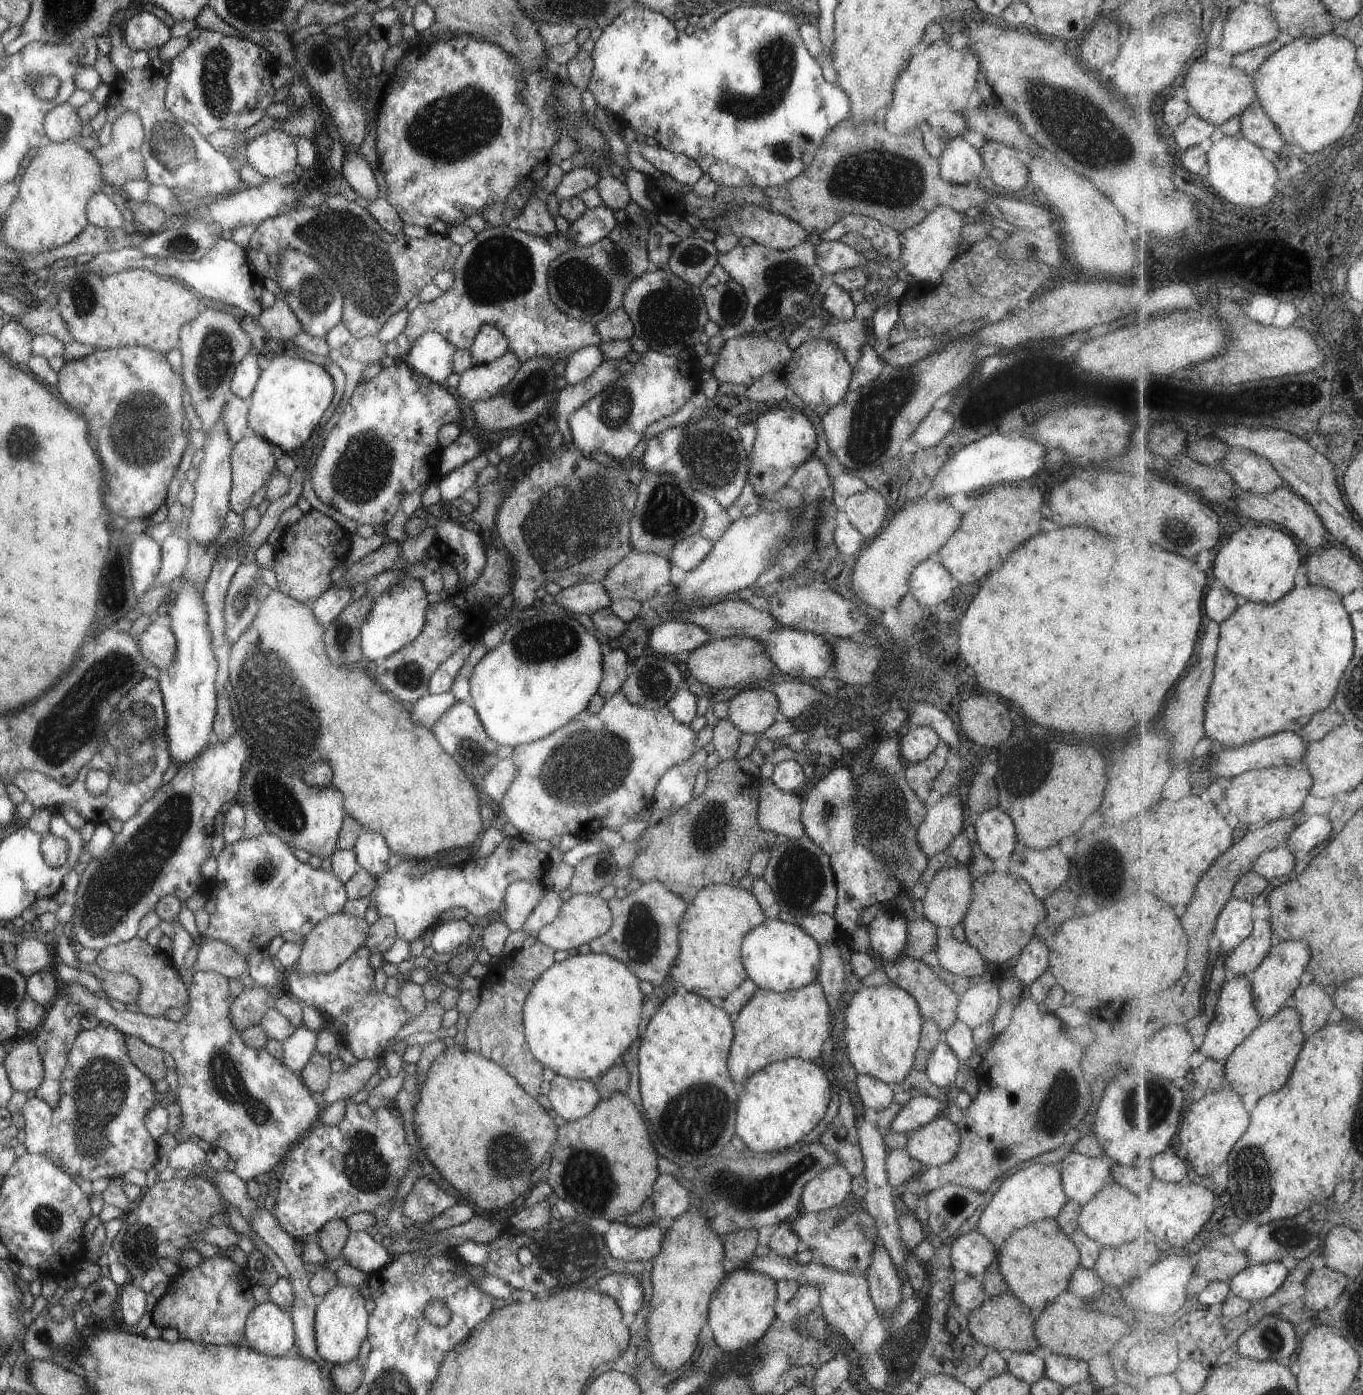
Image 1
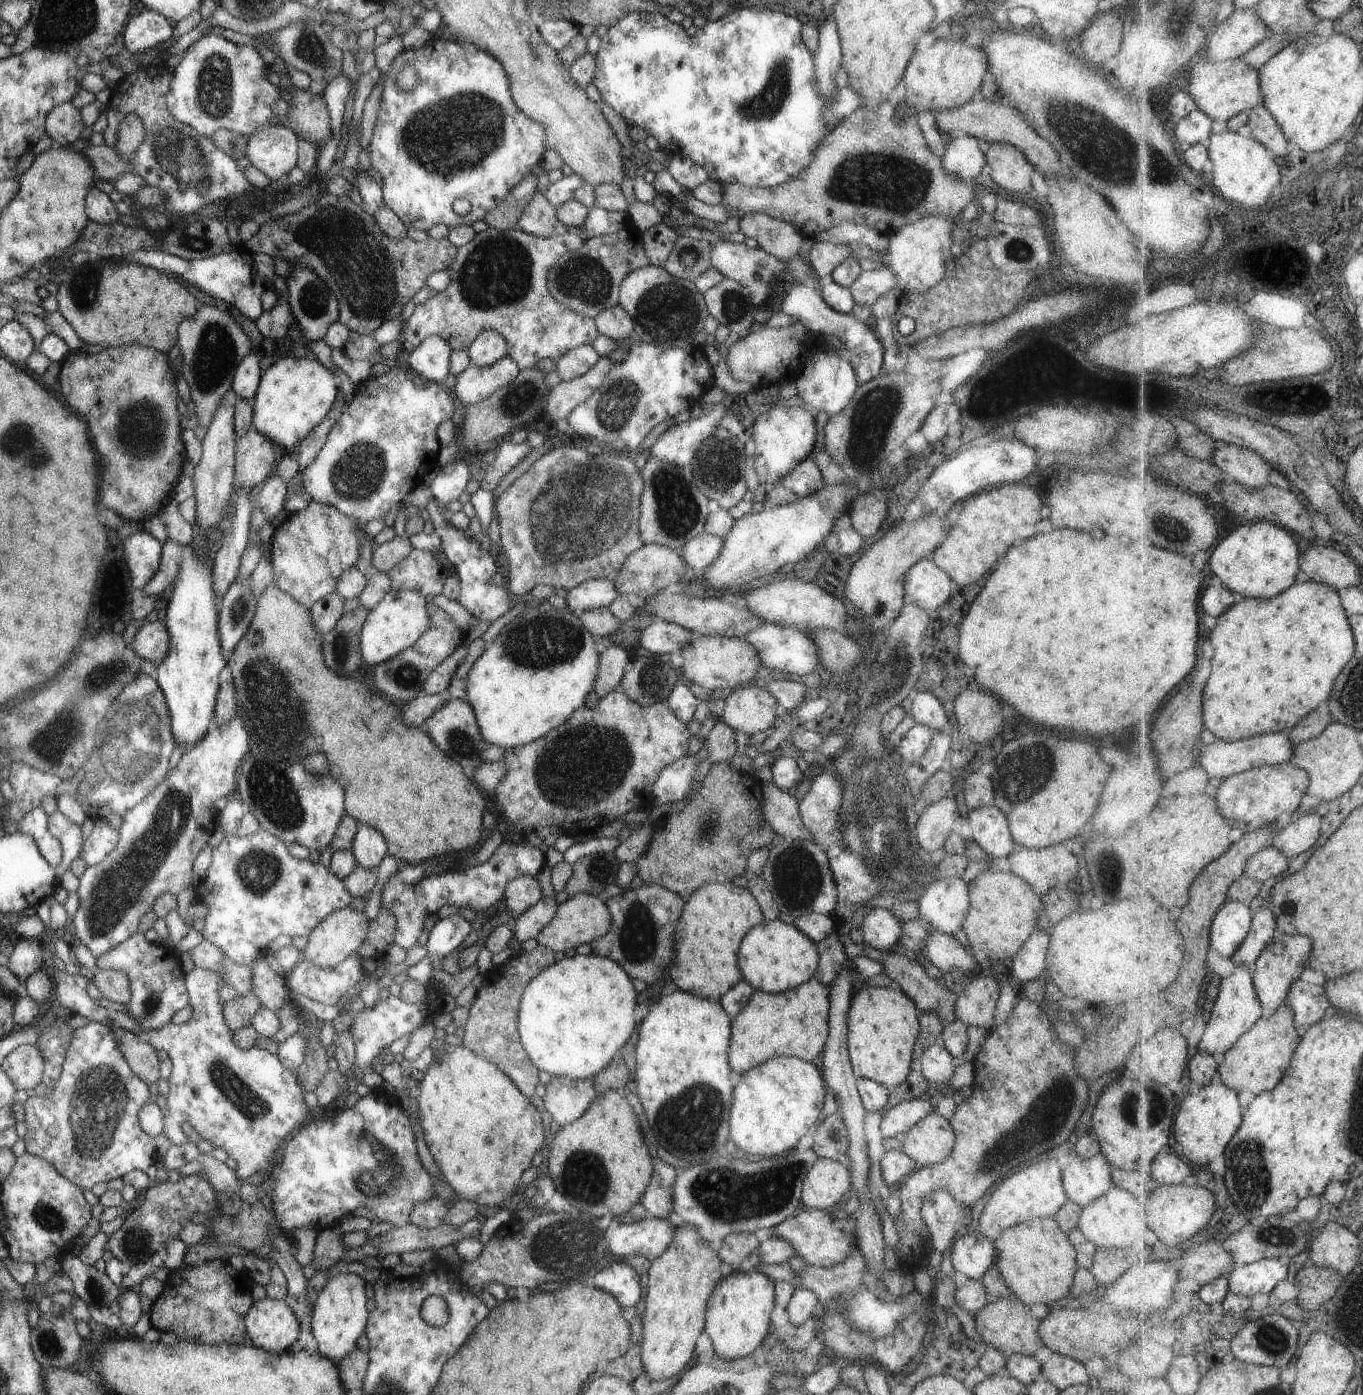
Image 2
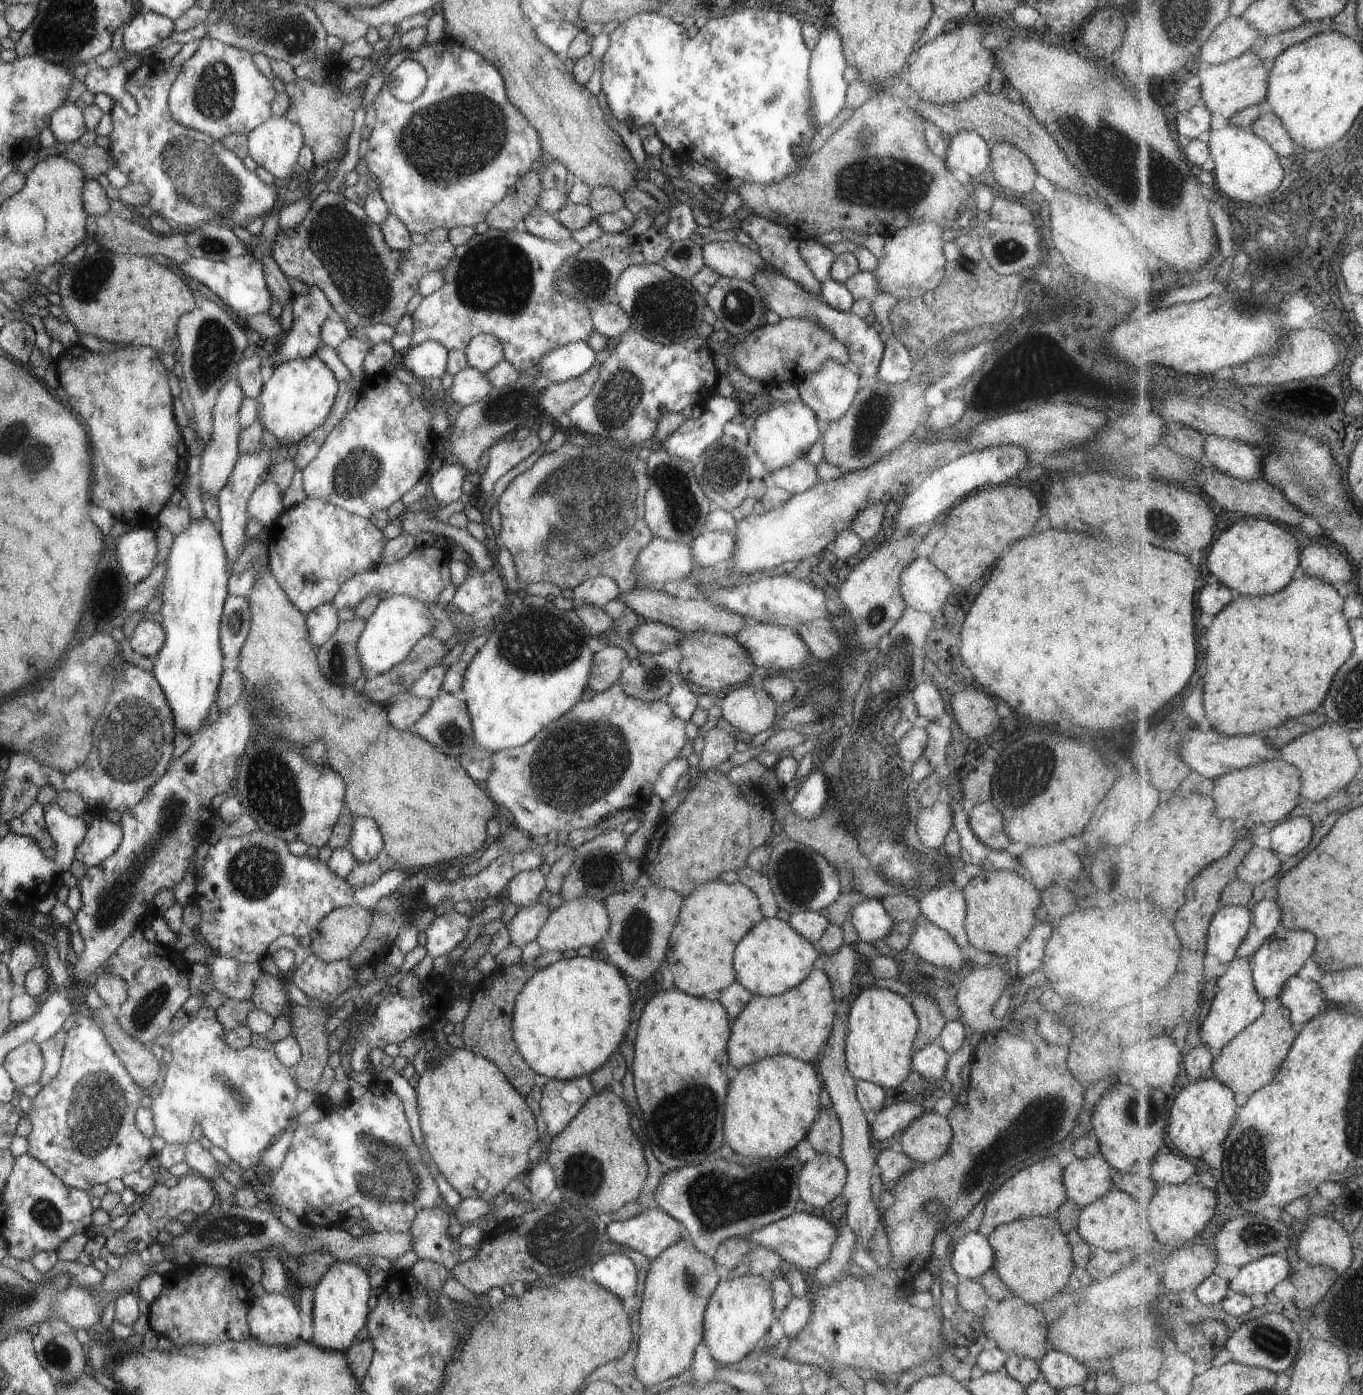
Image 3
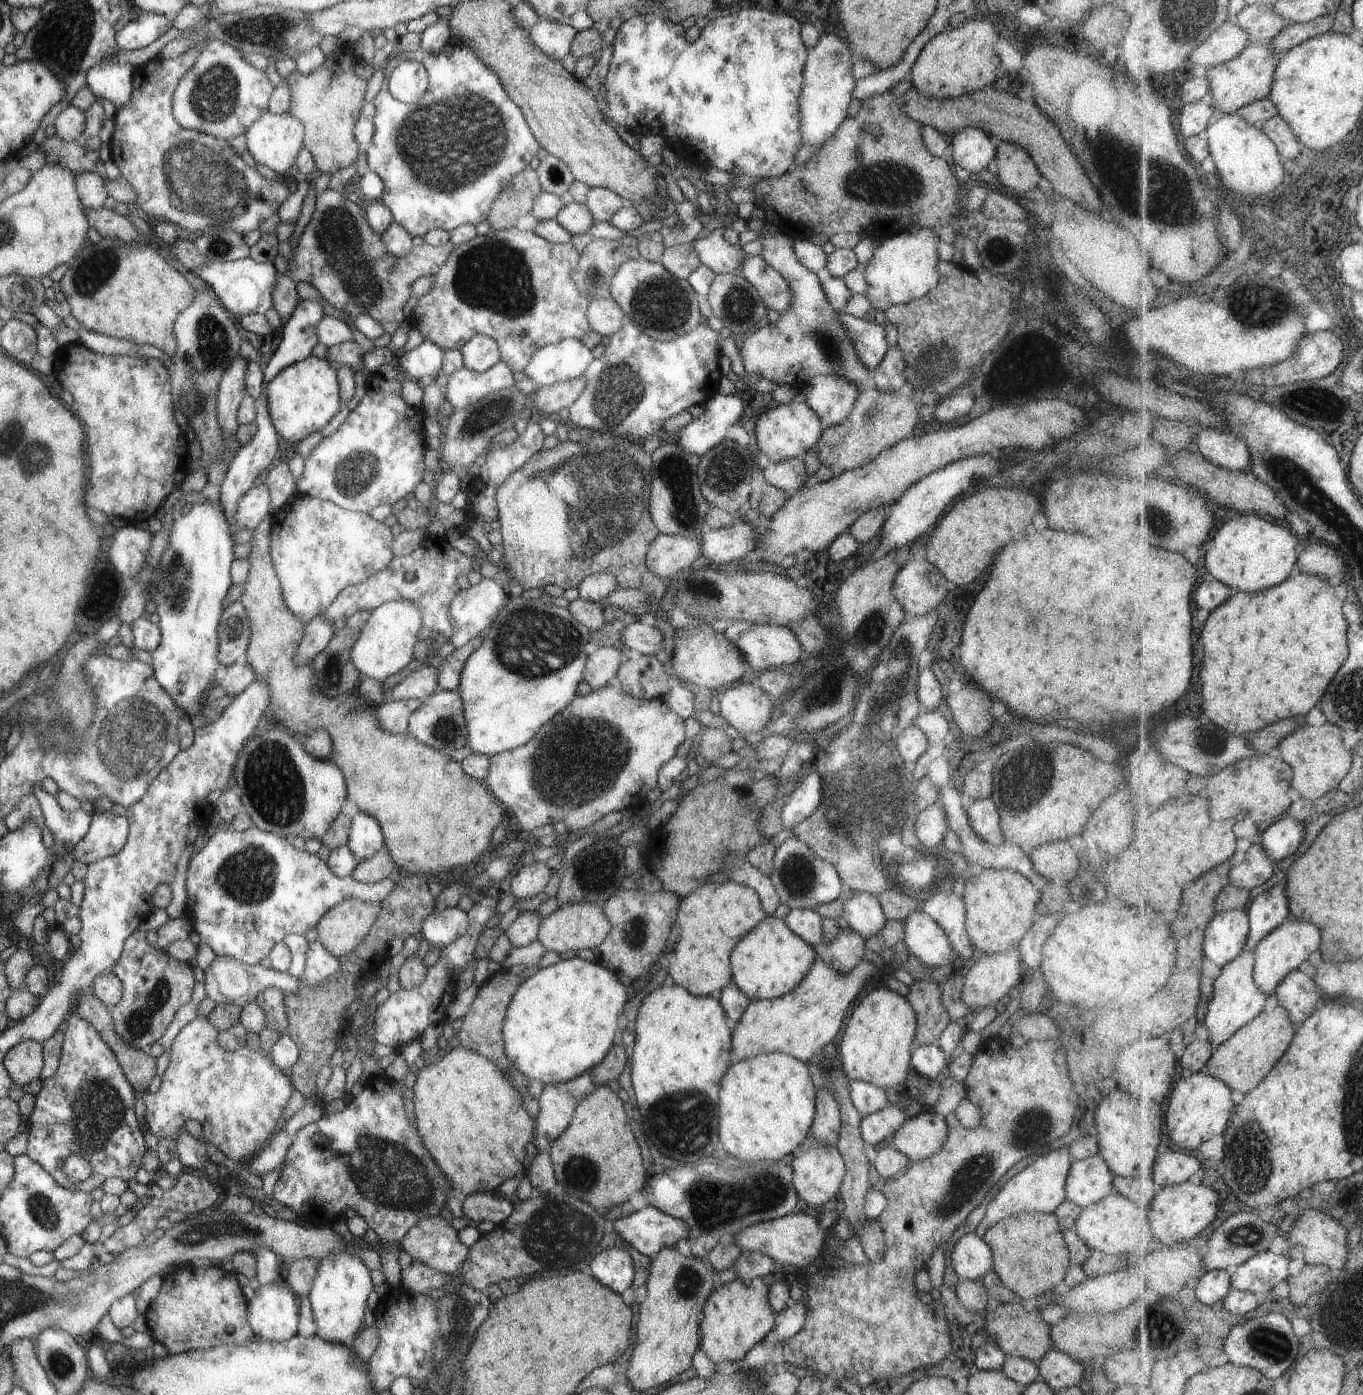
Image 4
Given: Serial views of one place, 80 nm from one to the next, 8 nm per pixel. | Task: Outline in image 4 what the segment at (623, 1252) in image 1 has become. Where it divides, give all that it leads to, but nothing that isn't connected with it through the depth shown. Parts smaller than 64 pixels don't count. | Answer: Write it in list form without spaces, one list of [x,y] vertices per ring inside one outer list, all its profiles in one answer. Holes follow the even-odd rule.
[[[645,1205],[612,1222],[611,1232],[619,1235],[639,1254],[652,1258],[661,1249],[675,1247],[679,1240],[686,1239],[688,1226],[681,1219]]]

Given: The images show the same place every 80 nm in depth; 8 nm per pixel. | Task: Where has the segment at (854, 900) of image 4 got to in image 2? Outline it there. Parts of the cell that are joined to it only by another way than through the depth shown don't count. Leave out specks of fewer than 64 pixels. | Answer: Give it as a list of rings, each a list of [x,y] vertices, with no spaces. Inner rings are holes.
[[[871,907],[871,910],[863,916],[859,928],[863,943],[871,945],[878,951],[891,952],[901,936],[902,924],[891,911]]]

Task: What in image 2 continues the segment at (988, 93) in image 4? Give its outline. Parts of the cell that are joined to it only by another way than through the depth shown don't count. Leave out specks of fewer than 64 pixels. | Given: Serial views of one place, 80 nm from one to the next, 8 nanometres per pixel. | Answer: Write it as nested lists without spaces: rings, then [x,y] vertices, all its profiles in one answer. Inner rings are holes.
[[[998,96],[993,99],[969,100],[961,106],[940,111],[929,111],[934,116],[936,127],[942,133],[952,135],[971,135],[976,139],[981,138],[988,143],[1007,143],[1014,146],[1026,158],[1026,161],[1039,172],[1041,176],[1061,174],[1059,160],[1051,144],[1047,144],[1043,138],[1039,138],[1029,124],[1021,118],[1016,108],[1007,104]]]

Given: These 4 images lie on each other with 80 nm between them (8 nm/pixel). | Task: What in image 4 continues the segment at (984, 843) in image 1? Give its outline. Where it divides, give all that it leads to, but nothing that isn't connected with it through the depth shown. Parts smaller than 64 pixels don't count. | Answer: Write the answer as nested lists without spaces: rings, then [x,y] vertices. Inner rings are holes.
[[[977,799],[966,811],[971,830],[981,840],[992,845],[1001,845],[1004,836],[1001,834],[999,815],[991,799]]]

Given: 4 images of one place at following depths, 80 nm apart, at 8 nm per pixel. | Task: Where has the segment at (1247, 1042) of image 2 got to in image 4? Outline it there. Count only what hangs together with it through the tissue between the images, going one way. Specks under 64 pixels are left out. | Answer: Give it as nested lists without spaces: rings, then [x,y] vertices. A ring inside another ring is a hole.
[[[1278,1005],[1272,1012],[1263,1011],[1255,1020],[1239,1030],[1233,1038],[1218,1046],[1210,1062],[1207,1063],[1206,1072],[1215,1078],[1223,1079],[1232,1090],[1237,1090],[1246,1096],[1271,1074],[1275,1064],[1289,1050],[1296,1033],[1297,1027],[1284,1006]]]

